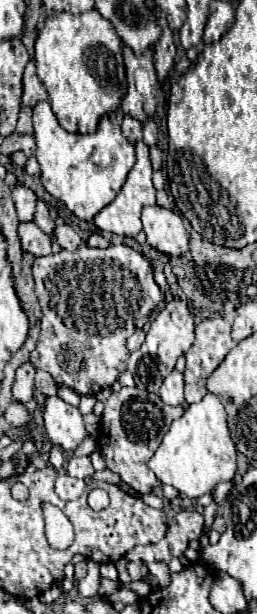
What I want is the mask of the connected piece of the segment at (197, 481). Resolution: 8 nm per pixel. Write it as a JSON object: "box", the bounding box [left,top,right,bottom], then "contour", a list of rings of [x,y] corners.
{"box":[148,394,236,498],"contour":[[[206,394],[200,402],[188,404],[184,414],[172,422],[160,448],[148,460],[148,468],[162,484],[174,486],[188,498],[210,494],[216,484],[228,482],[236,472],[236,446],[226,424],[226,410],[214,394]]]}

